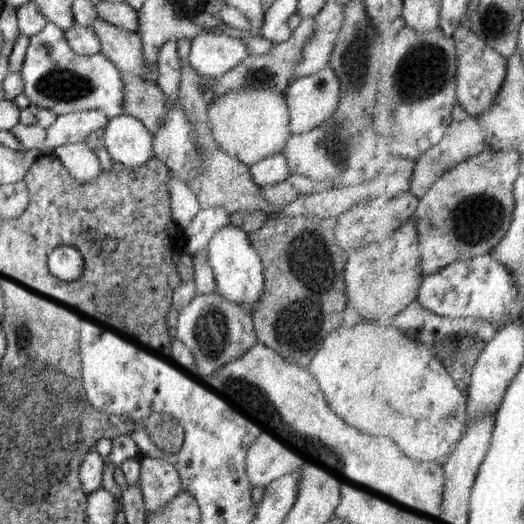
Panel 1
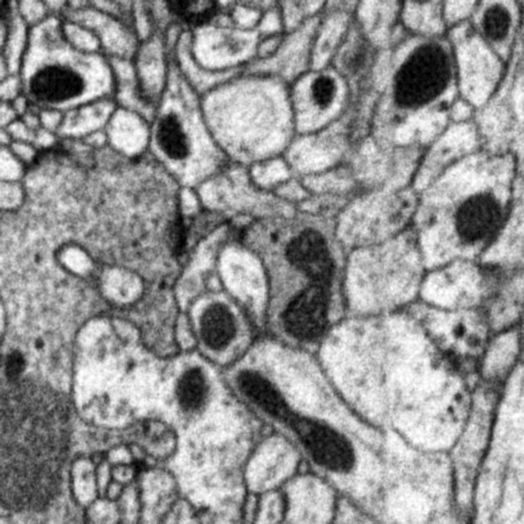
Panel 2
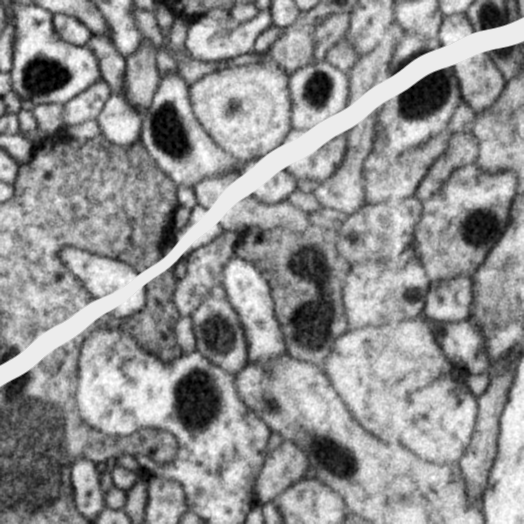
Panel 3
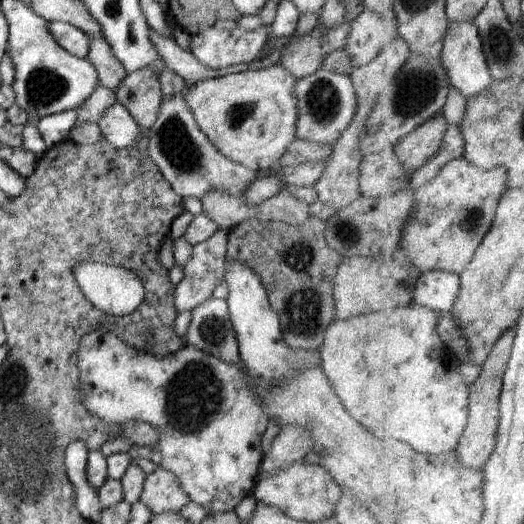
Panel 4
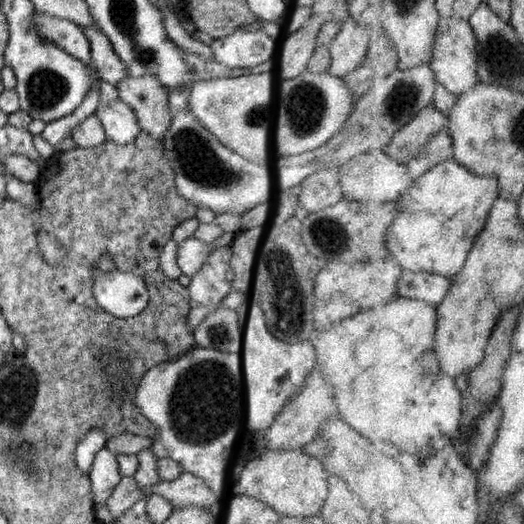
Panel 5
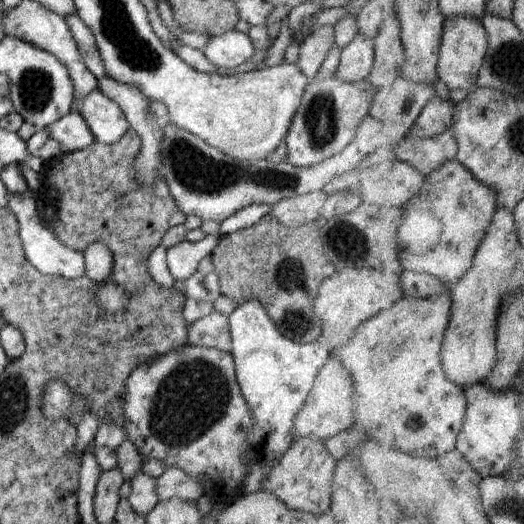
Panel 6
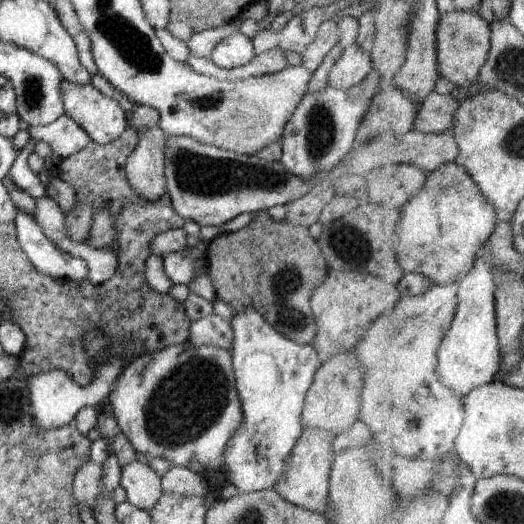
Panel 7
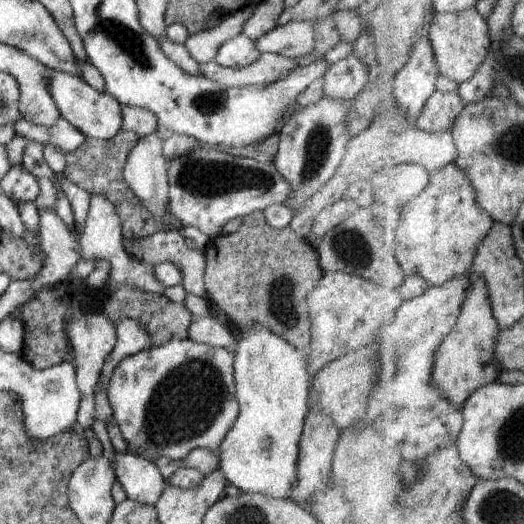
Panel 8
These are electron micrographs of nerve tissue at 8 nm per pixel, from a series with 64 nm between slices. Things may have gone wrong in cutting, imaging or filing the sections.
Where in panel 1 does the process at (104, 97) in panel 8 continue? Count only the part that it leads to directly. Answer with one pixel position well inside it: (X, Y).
(128, 142)

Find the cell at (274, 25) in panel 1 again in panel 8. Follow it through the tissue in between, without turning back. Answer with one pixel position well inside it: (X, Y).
(241, 52)

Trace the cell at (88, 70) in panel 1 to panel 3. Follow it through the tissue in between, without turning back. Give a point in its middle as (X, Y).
(46, 71)

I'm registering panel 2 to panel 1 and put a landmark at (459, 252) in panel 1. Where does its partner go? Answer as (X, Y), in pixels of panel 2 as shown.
(462, 247)

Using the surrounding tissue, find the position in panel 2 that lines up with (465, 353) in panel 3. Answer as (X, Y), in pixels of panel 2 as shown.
(458, 342)

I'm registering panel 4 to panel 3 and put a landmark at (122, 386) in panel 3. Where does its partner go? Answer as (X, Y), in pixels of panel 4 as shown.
(118, 380)

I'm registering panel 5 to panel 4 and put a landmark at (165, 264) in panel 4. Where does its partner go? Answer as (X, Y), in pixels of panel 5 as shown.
(173, 265)

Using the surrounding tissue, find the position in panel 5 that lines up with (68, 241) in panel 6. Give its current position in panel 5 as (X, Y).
(77, 242)

